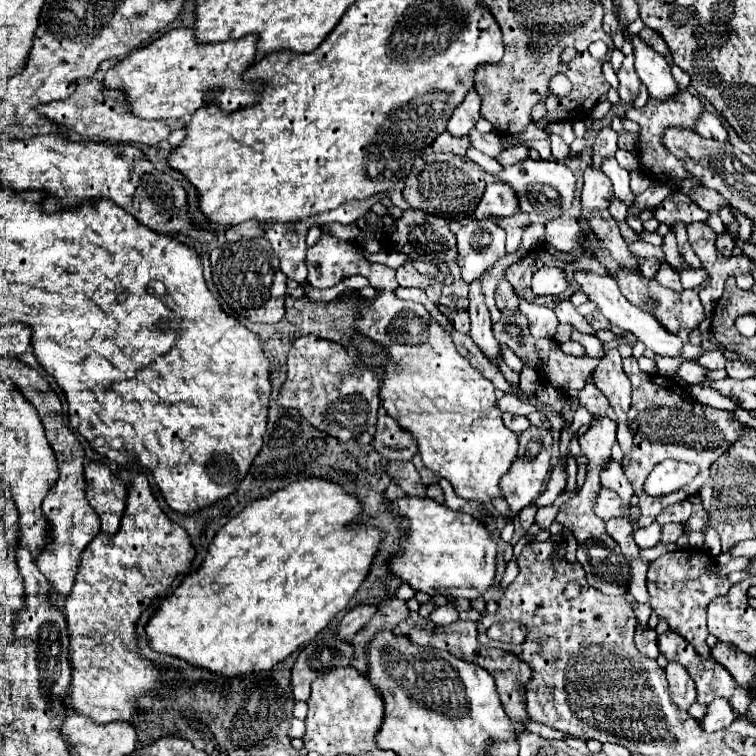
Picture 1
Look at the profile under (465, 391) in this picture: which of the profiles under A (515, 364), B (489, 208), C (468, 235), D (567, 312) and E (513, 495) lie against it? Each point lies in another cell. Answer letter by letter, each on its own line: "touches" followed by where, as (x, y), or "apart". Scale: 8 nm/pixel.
A: apart
B: apart
C: apart
D: apart
E: touches (508, 468)

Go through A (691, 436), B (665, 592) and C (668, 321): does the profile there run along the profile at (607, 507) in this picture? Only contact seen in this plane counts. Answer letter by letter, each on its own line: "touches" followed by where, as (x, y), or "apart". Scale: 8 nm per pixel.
A: apart
B: apart
C: apart

